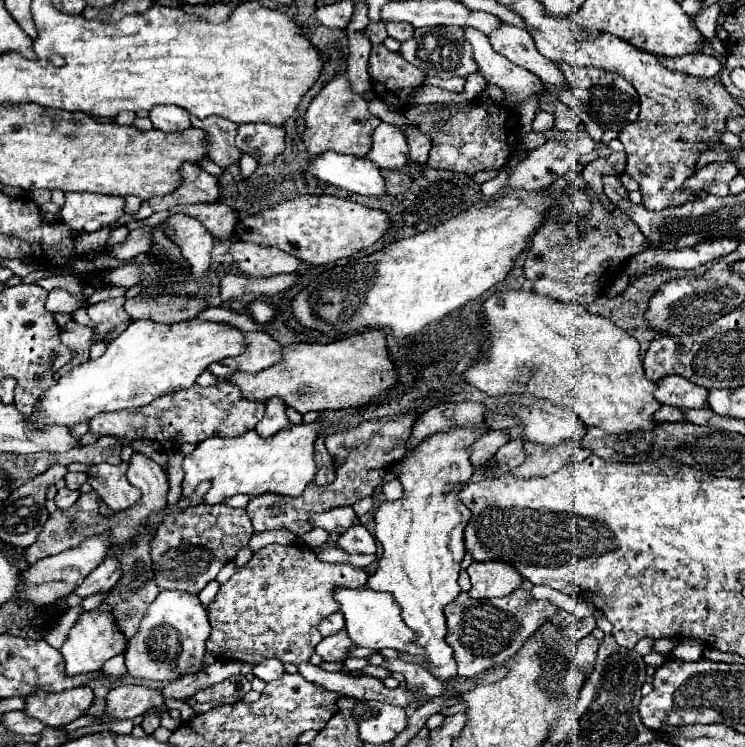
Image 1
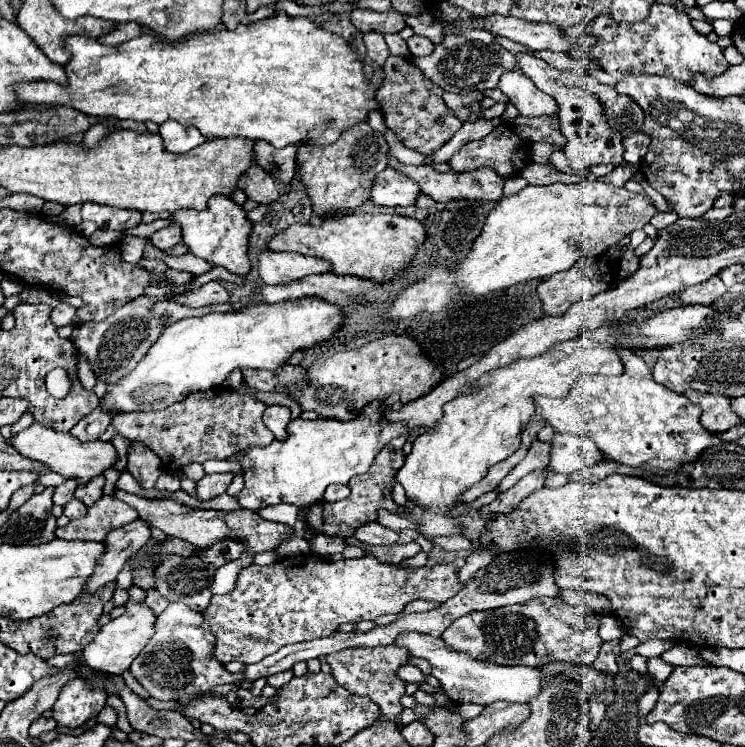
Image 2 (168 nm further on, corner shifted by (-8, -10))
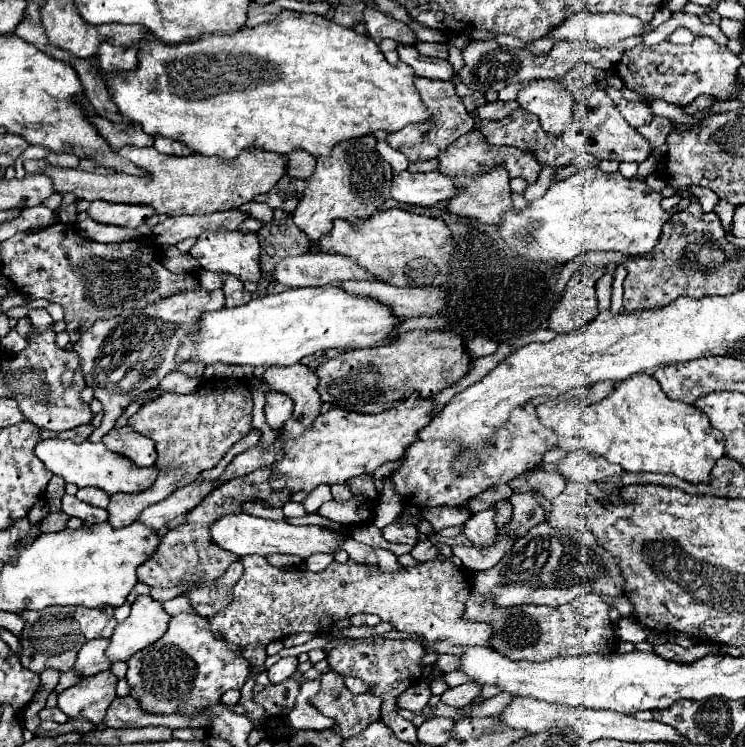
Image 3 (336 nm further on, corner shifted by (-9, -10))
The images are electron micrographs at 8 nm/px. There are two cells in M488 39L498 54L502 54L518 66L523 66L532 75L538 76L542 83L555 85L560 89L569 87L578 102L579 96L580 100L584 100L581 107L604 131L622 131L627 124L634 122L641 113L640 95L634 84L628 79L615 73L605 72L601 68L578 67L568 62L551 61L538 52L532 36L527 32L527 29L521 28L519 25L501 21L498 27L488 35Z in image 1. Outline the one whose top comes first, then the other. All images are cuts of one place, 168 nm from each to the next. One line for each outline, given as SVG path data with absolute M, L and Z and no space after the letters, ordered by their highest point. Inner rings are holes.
M501 21L488 35L488 39L498 54L502 54L518 66L523 66L532 75L538 76L542 83L555 85L560 89L567 88L561 69L556 66L555 61L538 52L527 29Z
M555 61L556 66L561 69L567 87L574 93L575 98L579 102L584 100L581 107L588 112L588 116L592 118L598 126L603 130L622 131L627 124L631 124L637 119L641 113L641 101L634 84L628 79L618 74L605 72L601 68L578 67L563 61Z

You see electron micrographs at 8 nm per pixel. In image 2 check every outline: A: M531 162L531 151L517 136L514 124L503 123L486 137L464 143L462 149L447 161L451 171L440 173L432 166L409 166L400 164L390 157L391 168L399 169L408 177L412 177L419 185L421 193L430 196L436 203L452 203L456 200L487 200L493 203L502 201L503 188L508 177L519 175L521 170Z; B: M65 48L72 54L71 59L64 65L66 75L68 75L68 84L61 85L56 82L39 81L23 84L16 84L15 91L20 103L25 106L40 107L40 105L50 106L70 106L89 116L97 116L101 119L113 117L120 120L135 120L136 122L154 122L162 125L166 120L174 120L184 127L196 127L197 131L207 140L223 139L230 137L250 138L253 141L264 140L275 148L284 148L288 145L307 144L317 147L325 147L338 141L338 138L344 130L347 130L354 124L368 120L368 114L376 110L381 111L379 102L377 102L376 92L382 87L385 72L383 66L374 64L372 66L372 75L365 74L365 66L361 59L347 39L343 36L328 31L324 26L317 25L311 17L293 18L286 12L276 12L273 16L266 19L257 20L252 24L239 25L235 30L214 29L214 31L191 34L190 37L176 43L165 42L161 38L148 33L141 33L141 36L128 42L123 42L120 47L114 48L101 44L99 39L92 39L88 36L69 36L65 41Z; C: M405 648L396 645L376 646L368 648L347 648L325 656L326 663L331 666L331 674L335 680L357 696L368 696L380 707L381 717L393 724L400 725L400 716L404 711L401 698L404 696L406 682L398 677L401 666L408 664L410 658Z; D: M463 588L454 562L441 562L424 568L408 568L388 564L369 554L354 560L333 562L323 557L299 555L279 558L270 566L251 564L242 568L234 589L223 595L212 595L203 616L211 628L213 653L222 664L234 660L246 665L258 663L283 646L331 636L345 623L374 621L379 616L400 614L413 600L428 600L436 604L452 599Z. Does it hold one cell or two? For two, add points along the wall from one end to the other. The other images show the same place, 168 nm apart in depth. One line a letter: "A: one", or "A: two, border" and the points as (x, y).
A: two, border (451, 171), (469, 171), (489, 165), (506, 178)
B: one
C: one
D: one

